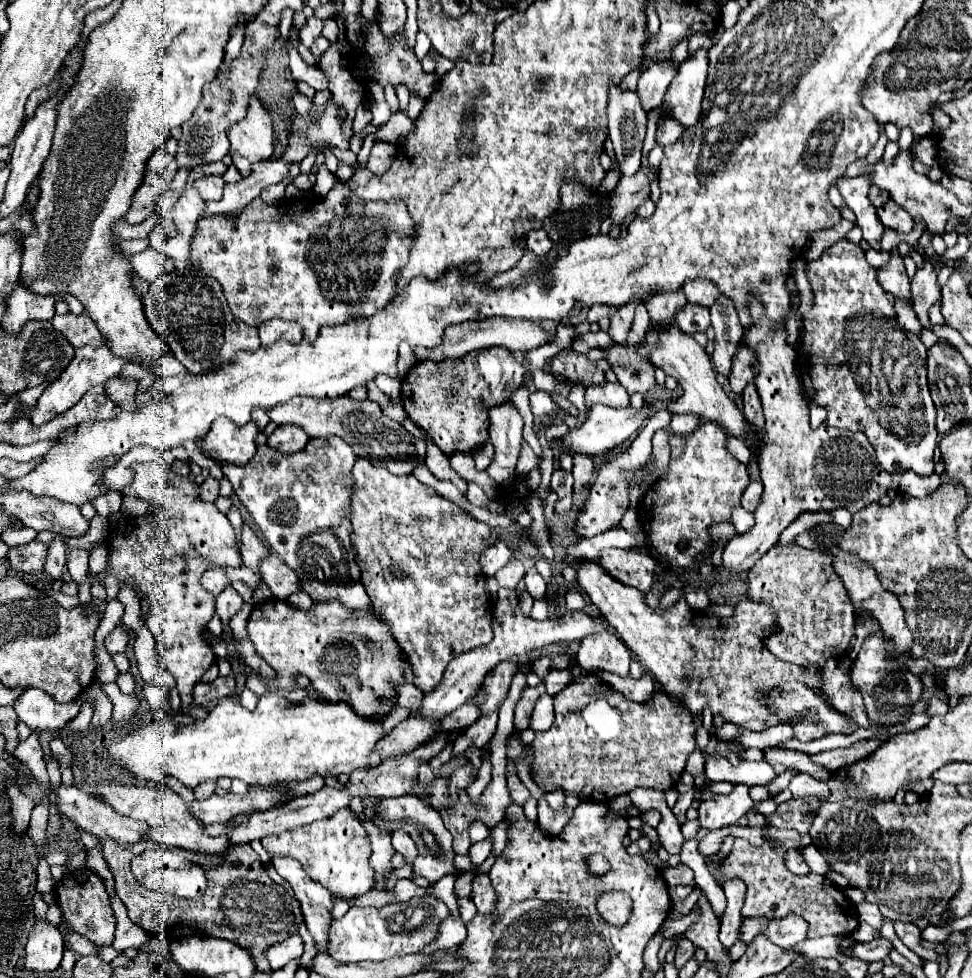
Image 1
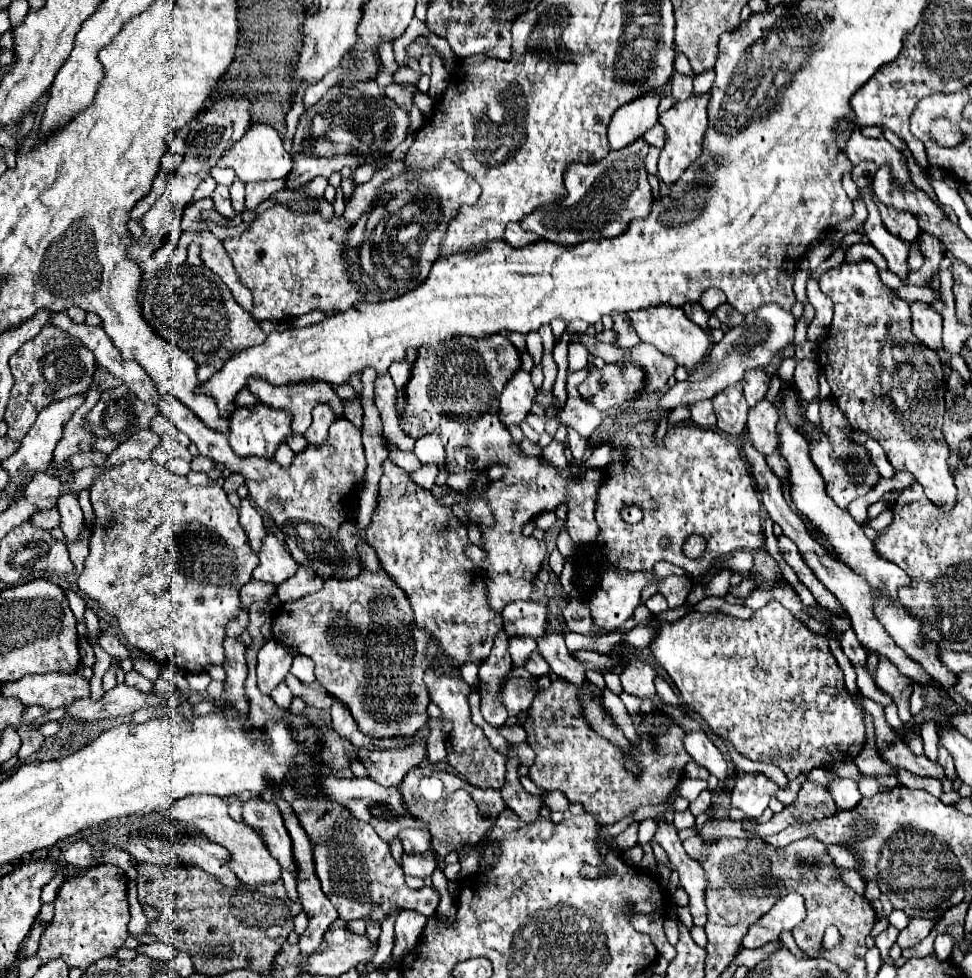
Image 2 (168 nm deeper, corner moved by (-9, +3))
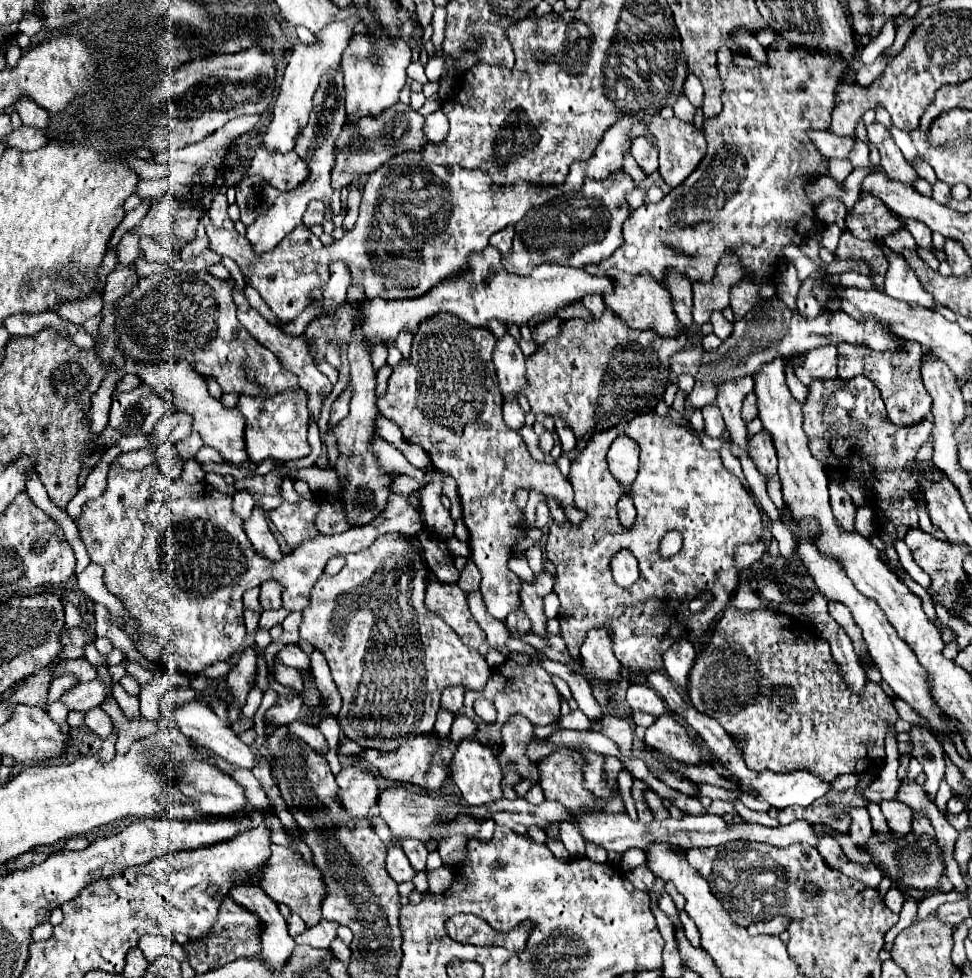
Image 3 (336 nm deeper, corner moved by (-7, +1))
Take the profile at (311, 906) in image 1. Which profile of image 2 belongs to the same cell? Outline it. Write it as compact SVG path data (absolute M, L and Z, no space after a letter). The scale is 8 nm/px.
M258 799L246 801L246 809L242 811L242 817L248 825L252 825L256 831L264 835L264 845L276 857L282 869L292 873L292 877L298 877L298 863L294 859L292 851L292 839L284 827L284 821L280 817L280 811L276 805L262 803Z

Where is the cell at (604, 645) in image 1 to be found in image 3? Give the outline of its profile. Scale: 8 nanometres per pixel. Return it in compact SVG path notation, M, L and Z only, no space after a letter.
M632 683L626 695L628 705L632 707L632 711L642 711L642 713L652 713L656 717L660 717L664 713L664 701L662 697L648 685L636 685Z

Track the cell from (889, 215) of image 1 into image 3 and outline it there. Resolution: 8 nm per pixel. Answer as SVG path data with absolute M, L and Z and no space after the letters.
M864 195L864 199L860 199L846 215L846 227L854 237L870 241L896 233L898 229L902 229L902 223L898 217L894 217L892 211L882 207L878 199Z

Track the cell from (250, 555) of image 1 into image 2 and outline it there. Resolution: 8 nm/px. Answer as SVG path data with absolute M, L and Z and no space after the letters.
M244 499L242 505L240 505L240 525L244 527L246 535L248 535L248 543L250 547L260 553L262 549L262 541L264 541L264 535L266 535L266 529L262 525L262 517L260 513L254 509L254 505Z

